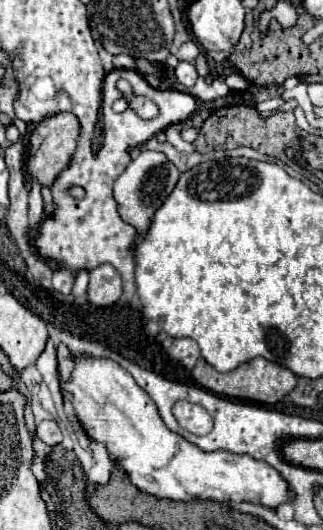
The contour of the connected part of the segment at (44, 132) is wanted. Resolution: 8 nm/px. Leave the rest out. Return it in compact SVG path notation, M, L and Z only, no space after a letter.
M58 112L38 122L28 138L26 166L30 178L36 180L40 186L52 186L54 178L70 164L70 154L74 154L76 136L78 136L78 120L70 112Z

